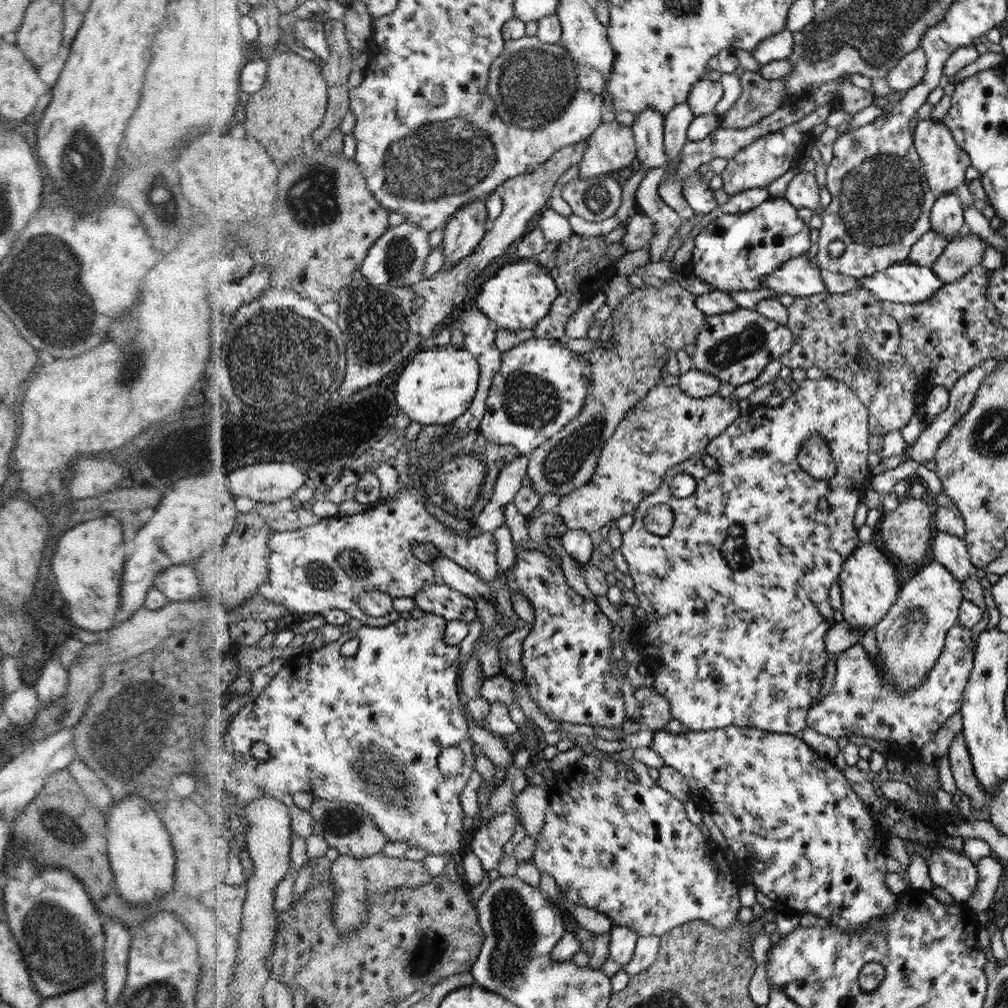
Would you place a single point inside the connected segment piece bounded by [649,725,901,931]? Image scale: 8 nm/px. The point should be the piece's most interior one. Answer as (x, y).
(801, 835)

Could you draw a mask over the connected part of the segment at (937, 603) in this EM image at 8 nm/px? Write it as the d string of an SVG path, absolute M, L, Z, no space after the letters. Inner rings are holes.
M933 561L910 576L895 606L879 626L874 626L878 656L900 692L912 692L924 684L947 643L947 632L958 623L960 604L963 602L959 578L945 565Z

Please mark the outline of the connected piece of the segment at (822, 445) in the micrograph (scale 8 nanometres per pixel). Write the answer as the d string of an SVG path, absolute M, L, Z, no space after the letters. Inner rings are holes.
M818 433L804 442L804 446L799 452L799 463L817 479L832 478L838 470L827 440Z

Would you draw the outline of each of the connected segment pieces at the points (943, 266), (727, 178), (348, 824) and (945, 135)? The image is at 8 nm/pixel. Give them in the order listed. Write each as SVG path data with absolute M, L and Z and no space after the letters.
M960 233L948 244L931 270L945 285L954 283L983 261L986 241L974 233Z
M824 104L812 110L803 119L796 121L780 130L768 133L756 139L752 144L742 147L736 156L728 160L725 169L719 174L723 178L723 189L729 195L738 194L751 188L766 188L774 180L786 174L792 164L802 156L804 140L810 136L810 128L826 122L835 108Z
M315 798L311 814L316 819L314 834L324 836L330 846L339 849L341 855L366 858L384 852L391 844L391 838L378 824L376 820L364 808L344 803L341 801L328 801L322 798Z
M931 118L920 120L916 124L915 148L919 149L923 167L926 169L927 182L932 190L939 194L955 192L966 181L966 170L972 166L971 157L955 140L951 129L944 122L934 122Z

